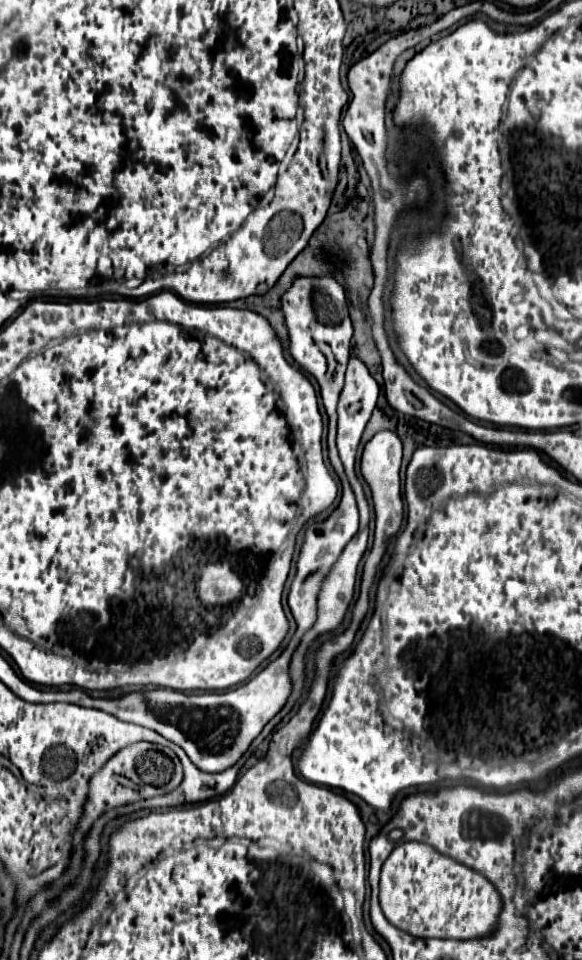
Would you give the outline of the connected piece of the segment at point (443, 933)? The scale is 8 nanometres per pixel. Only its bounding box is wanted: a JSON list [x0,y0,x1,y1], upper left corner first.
[380,841,502,939]

